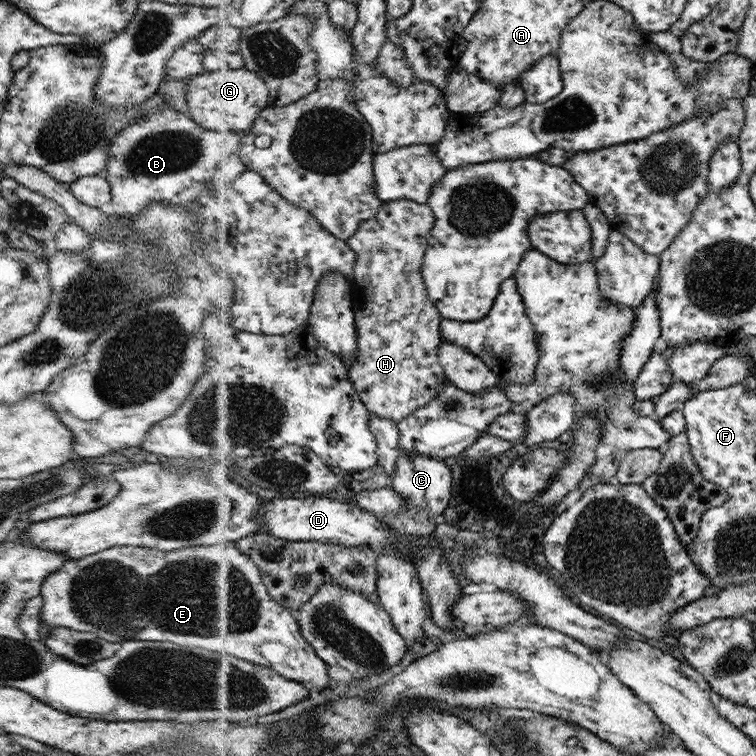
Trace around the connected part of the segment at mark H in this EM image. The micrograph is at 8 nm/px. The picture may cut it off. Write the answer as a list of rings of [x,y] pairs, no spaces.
[[[414,200],[385,202],[380,214],[362,223],[360,231],[348,241],[357,250],[357,278],[353,283],[354,307],[360,331],[358,362],[350,368],[351,379],[356,383],[370,411],[401,423],[414,412],[426,407],[442,391],[447,373],[441,362],[442,320],[444,315],[429,294],[424,267],[429,254],[430,237],[438,217],[430,203]]]

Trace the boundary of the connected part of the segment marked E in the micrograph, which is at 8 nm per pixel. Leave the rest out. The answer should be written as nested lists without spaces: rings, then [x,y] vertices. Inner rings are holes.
[[[220,543],[218,545],[178,548],[178,550],[172,550],[172,552],[158,551],[154,548],[121,547],[116,545],[112,548],[106,548],[106,550],[102,552],[97,552],[80,559],[68,559],[56,572],[51,572],[44,578],[39,595],[44,600],[40,618],[42,618],[42,622],[46,622],[46,626],[51,629],[62,626],[62,628],[72,628],[80,632],[92,632],[96,634],[96,636],[100,636],[100,638],[104,638],[104,640],[110,642],[116,642],[116,644],[122,644],[122,642],[128,642],[130,640],[150,640],[154,643],[167,642],[188,648],[196,647],[212,652],[230,653],[236,657],[242,657],[244,660],[254,661],[256,664],[272,667],[276,669],[276,671],[281,672],[285,677],[289,677],[290,680],[310,682],[310,684],[313,684],[319,690],[326,690],[326,688],[332,686],[328,661],[318,654],[316,647],[304,636],[304,631],[302,631],[302,625],[300,624],[297,613],[293,612],[290,608],[286,608],[286,606],[282,606],[278,600],[274,600],[268,585],[265,583],[265,578],[262,576],[259,564],[253,557],[243,553],[242,549],[238,548],[237,543]]]

